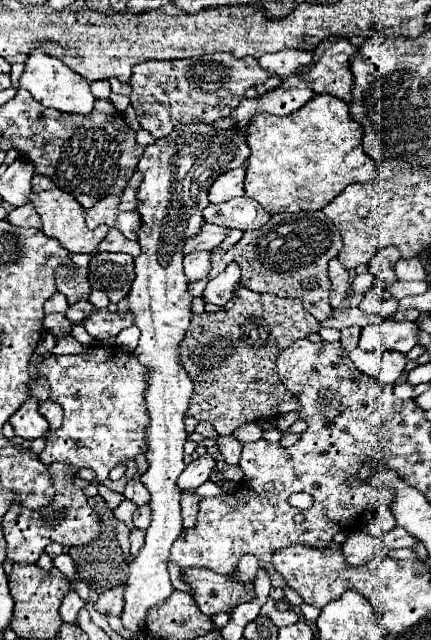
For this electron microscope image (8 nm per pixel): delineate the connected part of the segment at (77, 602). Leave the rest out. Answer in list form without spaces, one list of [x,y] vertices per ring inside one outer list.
[[[71,582],[71,590],[65,594],[63,604],[61,604],[61,618],[63,618],[63,622],[67,622],[67,624],[75,624],[75,620],[77,620],[77,612],[79,612],[83,606],[85,606],[85,602],[79,598],[75,584]]]

